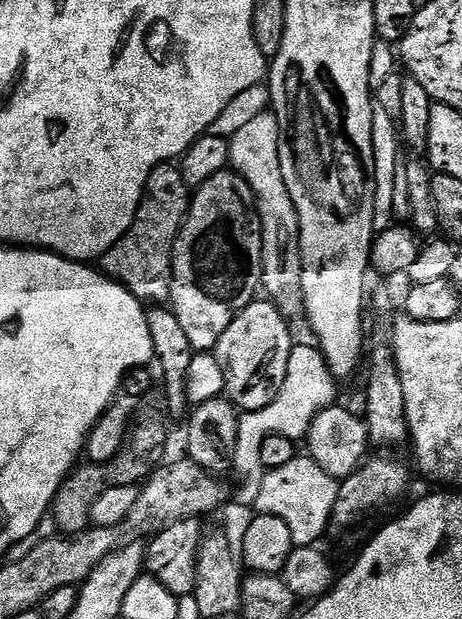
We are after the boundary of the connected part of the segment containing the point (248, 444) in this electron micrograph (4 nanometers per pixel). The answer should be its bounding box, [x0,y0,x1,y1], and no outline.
[234,344,336,471]

